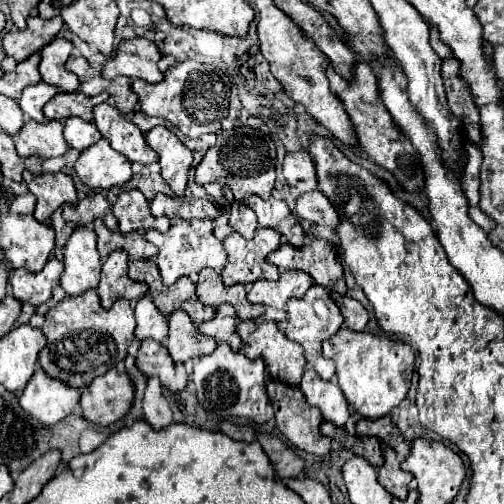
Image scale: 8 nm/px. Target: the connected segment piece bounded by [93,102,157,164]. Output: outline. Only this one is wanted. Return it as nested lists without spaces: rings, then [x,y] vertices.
[[[103,102],[93,108],[93,122],[99,128],[101,136],[111,142],[111,146],[127,156],[131,162],[139,164],[153,164],[157,162],[157,156],[151,146],[147,146],[145,136],[141,134],[139,126],[125,120],[119,110],[115,110],[111,104]]]

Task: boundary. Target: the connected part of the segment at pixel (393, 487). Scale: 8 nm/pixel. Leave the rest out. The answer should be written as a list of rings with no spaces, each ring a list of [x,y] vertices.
[[[385,448],[383,456],[385,456],[385,464],[379,468],[377,480],[387,492],[391,492],[391,496],[405,500],[407,492],[409,492],[409,482],[413,480],[413,476],[409,472],[401,470],[397,454],[393,448]]]

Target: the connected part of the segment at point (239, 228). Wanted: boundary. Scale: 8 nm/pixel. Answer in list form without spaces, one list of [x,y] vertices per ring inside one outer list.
[[[237,202],[233,204],[231,208],[231,214],[229,214],[229,224],[235,232],[239,232],[241,236],[245,236],[247,240],[253,238],[255,230],[257,230],[257,218],[255,218],[255,212],[243,204],[243,202]]]

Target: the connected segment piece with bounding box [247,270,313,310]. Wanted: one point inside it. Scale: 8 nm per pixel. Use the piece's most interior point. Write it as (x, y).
(290, 284)

